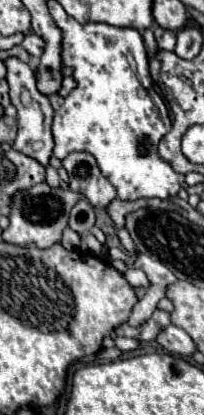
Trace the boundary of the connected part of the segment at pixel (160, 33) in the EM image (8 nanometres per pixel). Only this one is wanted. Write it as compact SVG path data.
M155 26L155 28L153 28L153 34L155 34L157 46L159 46L161 50L169 50L169 52L171 52L171 50L175 48L175 40L177 40L175 32L169 32L169 30L163 30L163 28Z

